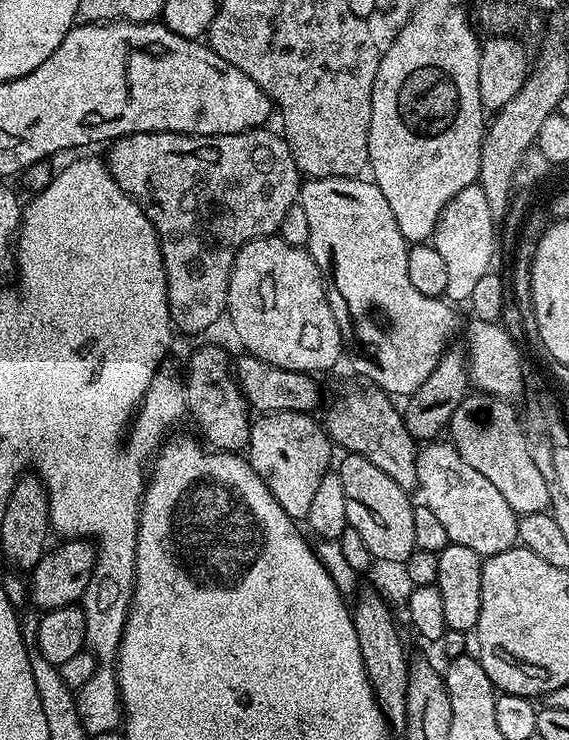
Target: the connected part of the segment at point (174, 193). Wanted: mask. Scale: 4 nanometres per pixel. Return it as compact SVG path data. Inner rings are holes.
M267 127L251 128L249 132L238 134L222 134L221 136L187 136L185 132L133 132L130 136L121 136L111 141L112 148L106 155L108 173L118 182L118 186L140 204L140 208L148 216L148 221L156 227L156 234L160 238L160 249L164 258L166 280L168 282L168 309L177 329L184 332L204 332L219 322L220 316L225 315L228 307L228 283L232 273L232 263L238 250L246 242L258 240L261 236L275 236L282 226L282 218L286 218L286 210L300 199L302 173L296 167L288 142L283 135L267 132Z

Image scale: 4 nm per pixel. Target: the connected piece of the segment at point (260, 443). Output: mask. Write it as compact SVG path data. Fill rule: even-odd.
M270 412L253 419L246 459L266 482L290 519L307 521L318 482L330 471L334 445L315 415L307 412Z

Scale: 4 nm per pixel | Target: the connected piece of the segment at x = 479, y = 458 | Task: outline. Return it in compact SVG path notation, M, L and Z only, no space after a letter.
M465 396L452 415L450 440L455 444L458 454L462 454L462 458L466 458L466 462L470 462L470 466L474 466L478 474L483 474L501 492L502 498L510 502L517 514L543 512L549 507L546 481L542 478L542 470L538 470L530 458L521 417L516 417L512 406L499 396Z

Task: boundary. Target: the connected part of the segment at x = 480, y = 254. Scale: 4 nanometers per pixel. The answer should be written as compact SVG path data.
M479 183L458 190L454 199L442 210L430 240L446 262L444 296L449 301L471 301L476 283L482 279L482 274L493 271L492 255L496 252L496 228L498 232L497 221L486 202L486 194L482 194Z

